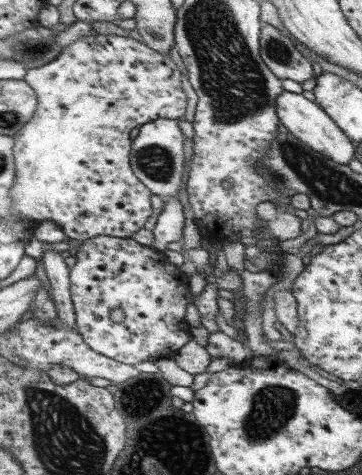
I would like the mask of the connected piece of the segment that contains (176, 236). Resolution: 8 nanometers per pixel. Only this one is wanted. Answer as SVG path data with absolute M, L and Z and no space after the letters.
M169 196L164 201L164 207L152 230L154 234L152 247L159 248L162 251L168 250L167 244L169 242L181 240L183 228L185 228L185 214L177 196Z

